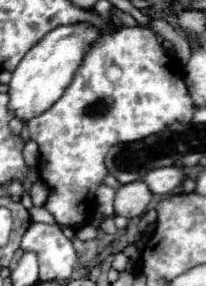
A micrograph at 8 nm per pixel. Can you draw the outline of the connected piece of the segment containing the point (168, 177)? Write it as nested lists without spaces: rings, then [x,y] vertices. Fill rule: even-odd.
[[[157,167],[153,171],[147,171],[141,181],[149,187],[155,195],[167,195],[179,189],[183,181],[183,171],[179,167]]]

